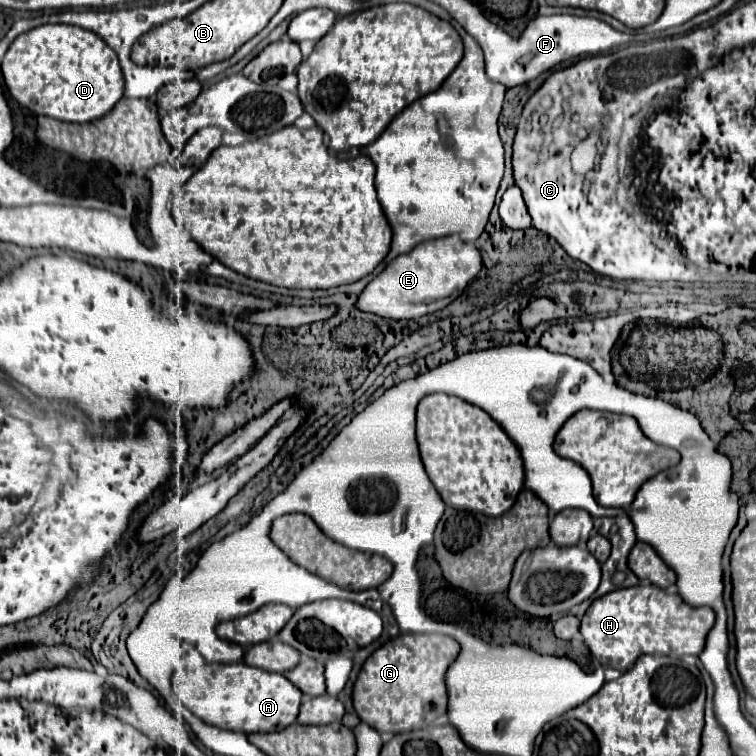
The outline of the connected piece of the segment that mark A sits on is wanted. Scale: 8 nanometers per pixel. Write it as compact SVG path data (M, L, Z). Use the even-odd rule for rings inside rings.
M193 654L185 666L175 670L171 682L181 704L203 722L245 734L283 730L297 720L301 706L301 692L283 674L271 674L243 662L207 664L199 654Z

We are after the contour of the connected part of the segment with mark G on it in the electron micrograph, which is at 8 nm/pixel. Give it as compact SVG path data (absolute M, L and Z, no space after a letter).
M399 634L383 644L363 664L353 686L353 706L361 722L391 734L427 724L427 704L447 704L445 672L459 650L453 638L441 634Z

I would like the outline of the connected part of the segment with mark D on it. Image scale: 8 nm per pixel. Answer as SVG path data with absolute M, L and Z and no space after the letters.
M43 24L15 38L1 62L1 74L21 106L75 124L105 116L123 96L125 84L115 52L97 34L69 24Z

